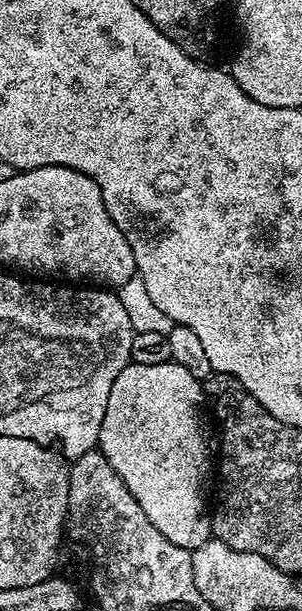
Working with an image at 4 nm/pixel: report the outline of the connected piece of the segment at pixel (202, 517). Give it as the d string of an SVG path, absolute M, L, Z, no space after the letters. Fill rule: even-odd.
M172 362L159 366L139 366L129 363L121 371L119 378L115 378L115 386L111 386L111 395L107 397L107 414L103 414L99 441L99 450L107 458L107 462L111 462L115 474L119 474L119 478L123 478L127 490L131 490L135 502L139 502L139 506L143 509L143 514L147 514L147 518L151 518L151 526L155 526L155 530L159 530L159 534L163 534L163 538L175 542L175 546L190 550L203 546L211 538L211 516L207 508L205 512L205 479L209 476L209 440L205 437L205 424L201 421L201 404L203 408L205 403L202 381L193 377L190 371L184 369L183 366Z

